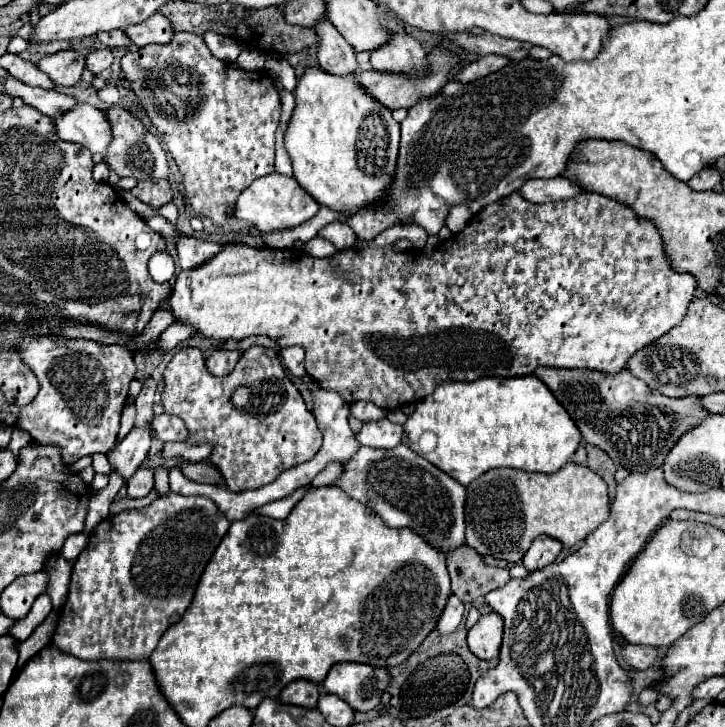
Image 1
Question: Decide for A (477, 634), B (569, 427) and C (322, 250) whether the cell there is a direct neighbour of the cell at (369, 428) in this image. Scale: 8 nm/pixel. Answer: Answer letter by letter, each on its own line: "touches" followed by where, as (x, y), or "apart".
A: apart
B: touches (402, 433)
C: apart

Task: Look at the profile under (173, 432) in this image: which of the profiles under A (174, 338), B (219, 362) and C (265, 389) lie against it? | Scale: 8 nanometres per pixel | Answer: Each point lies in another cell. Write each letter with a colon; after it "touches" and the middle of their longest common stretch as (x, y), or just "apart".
A: apart
B: apart
C: touches (183, 422)

